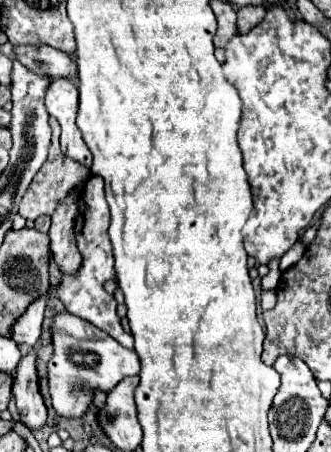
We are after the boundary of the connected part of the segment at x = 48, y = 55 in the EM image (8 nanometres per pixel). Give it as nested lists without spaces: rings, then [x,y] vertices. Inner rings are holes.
[[[18,45],[16,47],[16,55],[20,59],[22,65],[26,65],[30,71],[38,73],[38,75],[48,75],[48,77],[68,77],[68,79],[76,79],[76,65],[70,59],[70,55],[48,47],[48,45]]]

